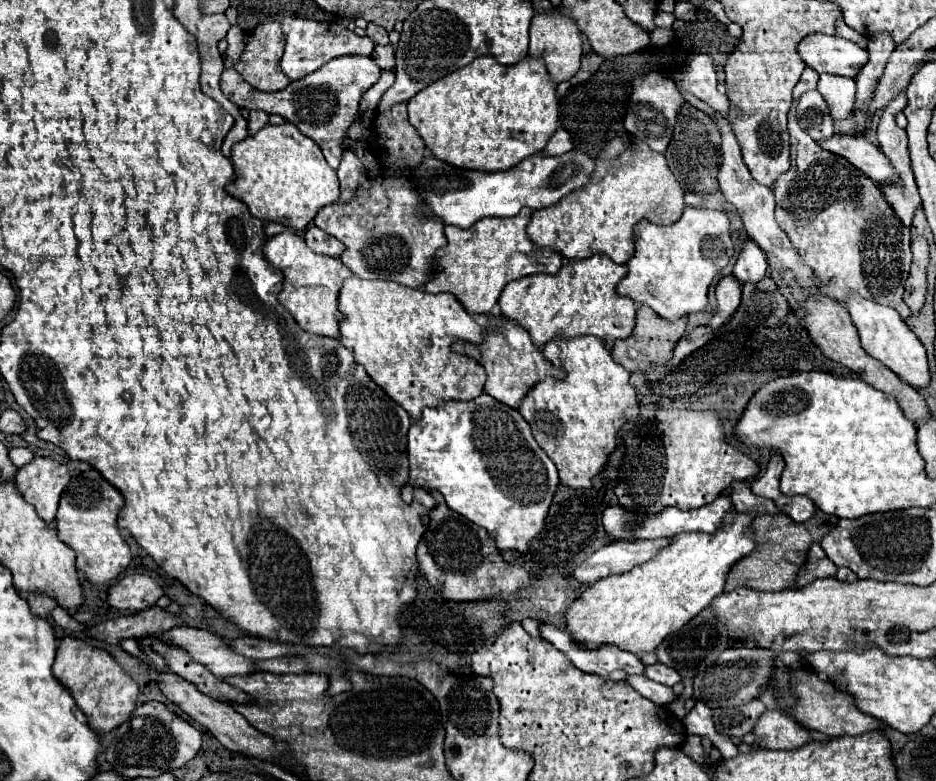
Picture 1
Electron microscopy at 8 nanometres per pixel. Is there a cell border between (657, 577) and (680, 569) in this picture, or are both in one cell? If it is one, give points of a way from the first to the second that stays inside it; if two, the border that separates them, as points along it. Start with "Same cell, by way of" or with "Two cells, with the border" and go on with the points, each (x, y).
Same cell, by way of (667, 567)

